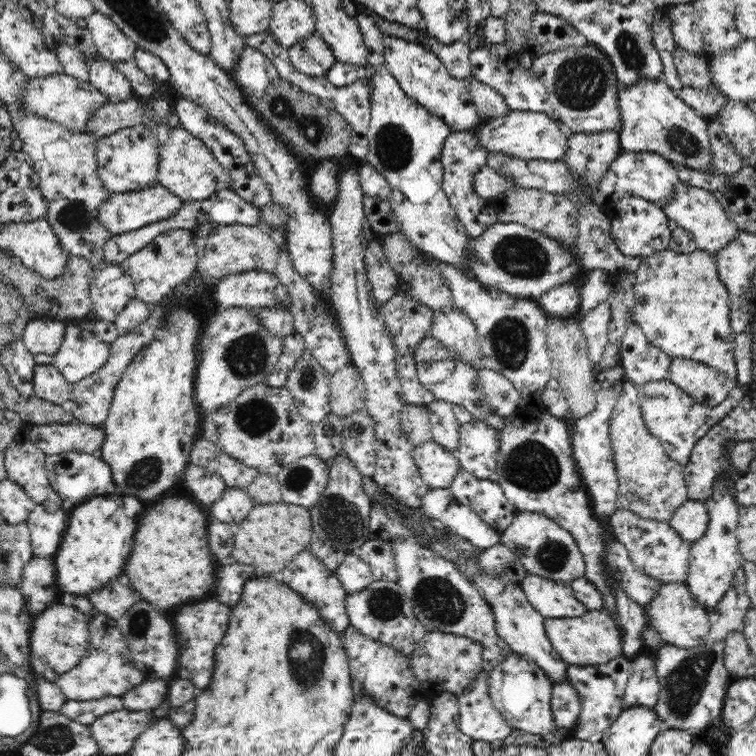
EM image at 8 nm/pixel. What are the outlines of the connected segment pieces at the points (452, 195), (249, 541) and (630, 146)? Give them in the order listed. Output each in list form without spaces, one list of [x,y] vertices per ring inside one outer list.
[[[469,131],[450,132],[442,150],[443,190],[470,239],[480,237],[490,226],[500,222],[491,200],[482,199],[474,191],[475,175],[487,164],[488,156],[486,150],[478,145],[474,132]]]
[[[284,502],[255,505],[234,530],[232,558],[270,575],[284,570],[292,558],[308,549],[313,541],[312,519],[306,507]]]
[[[643,78],[630,86],[617,81],[617,87],[622,119],[619,132],[622,152],[658,152],[675,165],[701,171],[709,168],[712,152],[708,119],[696,114],[662,78]]]

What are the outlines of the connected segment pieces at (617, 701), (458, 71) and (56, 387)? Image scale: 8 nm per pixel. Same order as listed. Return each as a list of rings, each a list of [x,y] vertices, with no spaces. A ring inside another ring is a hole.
[[[620,655],[607,664],[598,666],[569,666],[567,682],[574,686],[581,701],[579,719],[570,731],[571,737],[586,741],[599,739],[612,726],[620,712],[625,709],[624,696],[632,662],[633,658]]]
[[[424,34],[418,44],[438,55],[454,78],[467,80],[472,75],[469,56],[473,50],[464,39],[452,44],[442,44],[429,34]]]
[[[52,363],[34,366],[34,394],[61,405],[70,400],[73,385],[69,383]]]

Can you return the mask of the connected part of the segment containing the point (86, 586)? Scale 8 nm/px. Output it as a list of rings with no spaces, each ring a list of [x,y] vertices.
[[[96,495],[70,507],[69,521],[62,536],[62,542],[53,557],[56,569],[56,587],[60,595],[74,594],[74,596],[88,596],[91,592],[106,586],[114,576],[120,576],[124,564],[134,546],[134,532],[138,528],[138,518],[130,518],[124,514],[124,495],[113,496]]]

